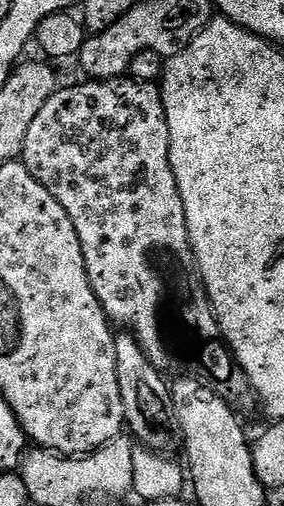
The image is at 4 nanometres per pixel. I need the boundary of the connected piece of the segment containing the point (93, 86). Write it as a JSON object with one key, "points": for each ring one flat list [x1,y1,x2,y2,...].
{"points":[[123,76,115,81,86,80,83,86,63,85,53,96,40,108,36,120,28,128,28,136,24,136,24,148,22,149,21,161,32,172,32,176,68,212,68,216,74,225,76,236,80,236,80,248,84,252,84,268,88,272,88,280,104,308,107,318,111,323,118,322,140,344,140,348,148,356,148,360,158,369,163,376,193,376,207,383,214,382,213,389,221,394,227,402,241,408,246,401,251,401,252,391,246,373,239,368,234,360,230,347,226,345,226,339,222,337,222,329,214,309,210,303,210,297,206,294,206,286,202,282,202,275,198,273,198,262,194,259,194,250,190,247,188,236,188,224,184,212,184,200,180,196,180,188,176,184,174,169,170,163,170,133,168,132,168,116,162,103,161,89,152,82,136,82,129,77]]}

